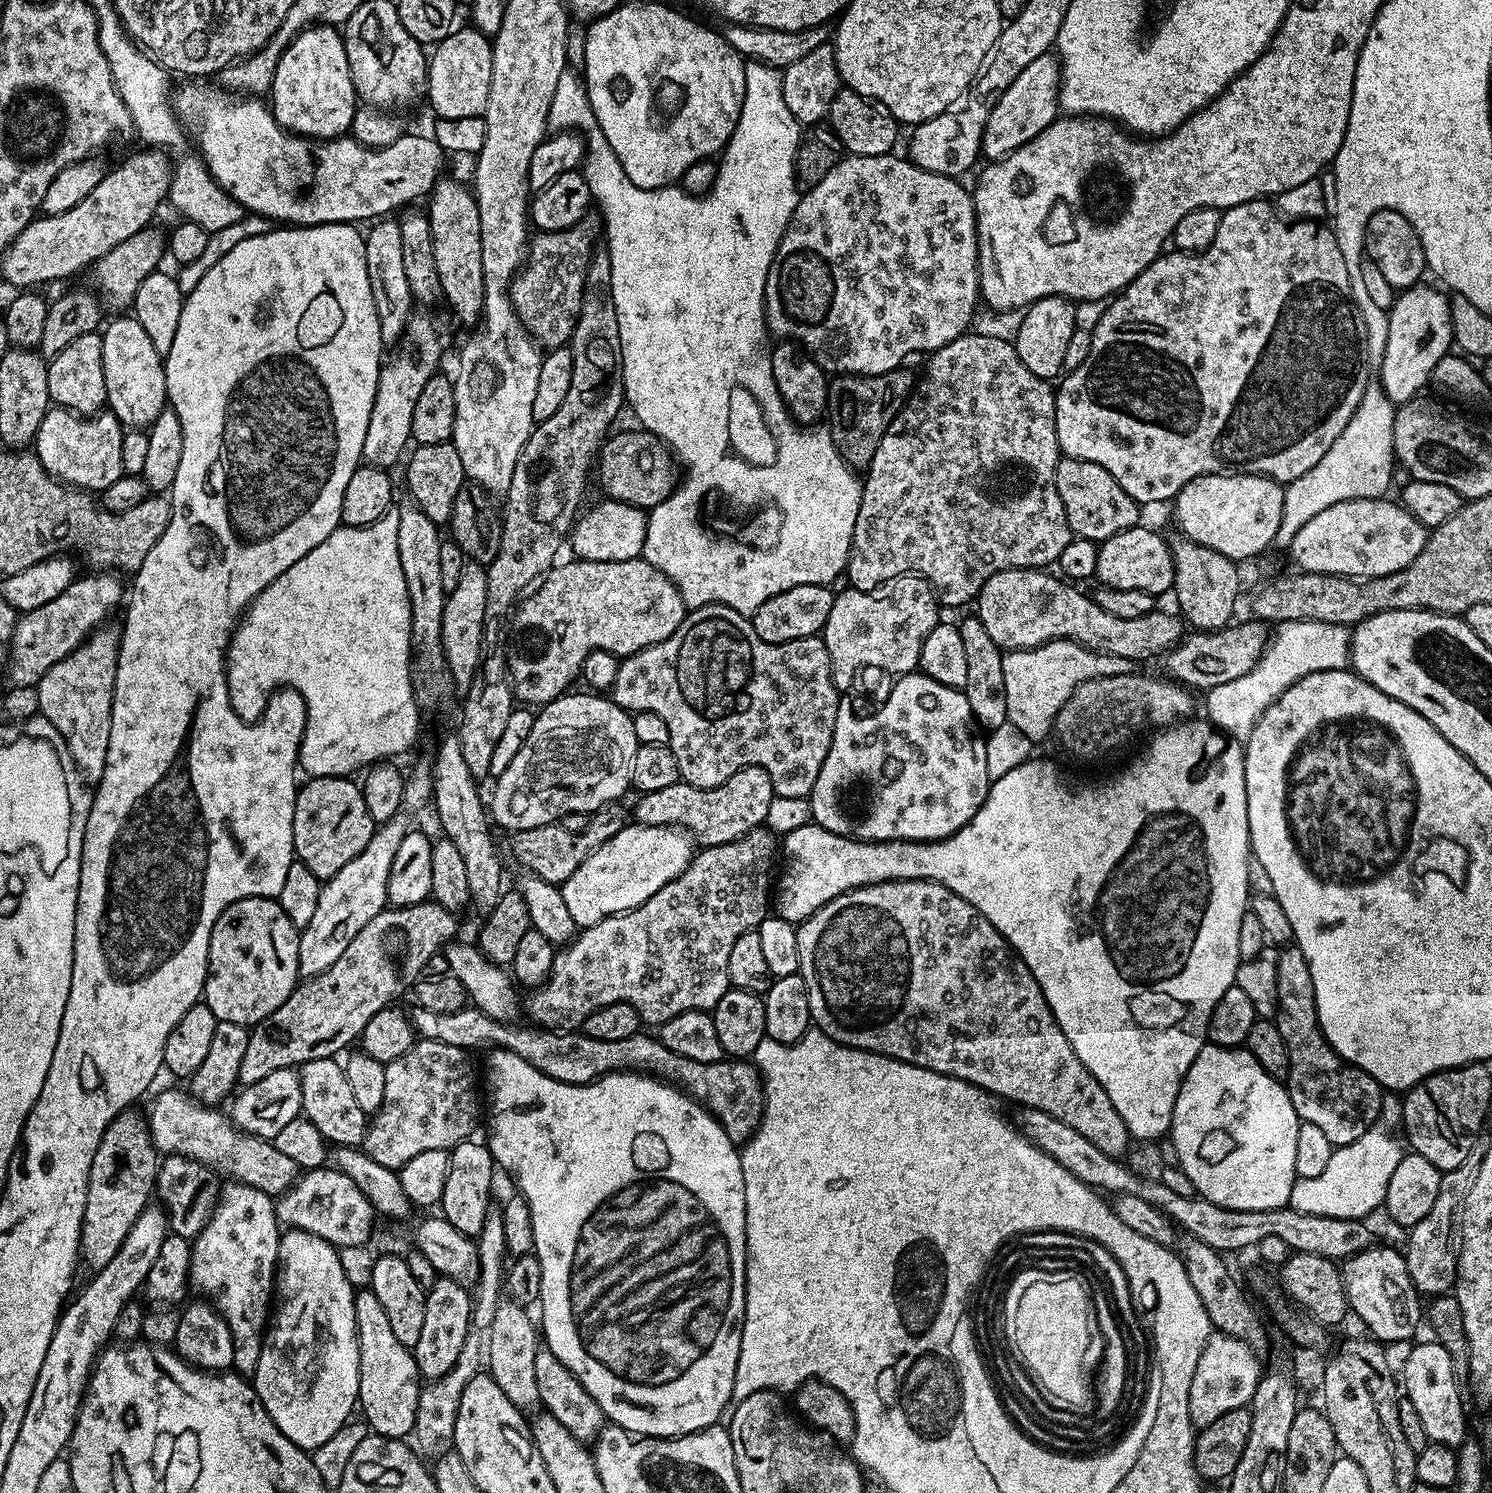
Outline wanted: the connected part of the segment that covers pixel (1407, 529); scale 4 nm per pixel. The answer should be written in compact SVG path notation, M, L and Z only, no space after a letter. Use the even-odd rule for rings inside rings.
M1389 498L1356 499L1337 502L1315 515L1298 533L1290 547L1295 567L1302 572L1349 578L1371 578L1394 574L1426 546L1429 529L1414 518L1403 503Z

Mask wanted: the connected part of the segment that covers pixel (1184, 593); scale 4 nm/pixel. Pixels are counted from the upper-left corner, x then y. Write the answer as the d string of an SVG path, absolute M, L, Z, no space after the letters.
M1187 538L1172 540L1172 561L1174 562L1174 582L1176 600L1180 603L1179 615L1193 629L1202 632L1219 632L1233 623L1236 599L1240 596L1240 572L1237 561L1218 554L1216 550L1204 548Z

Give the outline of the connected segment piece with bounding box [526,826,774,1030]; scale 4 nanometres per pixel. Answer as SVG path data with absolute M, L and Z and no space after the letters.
M767 827L752 829L744 836L718 846L701 847L692 861L658 894L642 906L607 916L602 922L583 929L567 946L556 953L552 969L542 987L527 993L526 1016L533 1025L548 1030L576 1030L583 1025L585 1016L602 1006L626 1002L638 1010L645 1025L665 1024L683 1012L711 1010L730 991L728 963L730 949L742 934L755 932L770 912L768 871L772 868L773 833Z

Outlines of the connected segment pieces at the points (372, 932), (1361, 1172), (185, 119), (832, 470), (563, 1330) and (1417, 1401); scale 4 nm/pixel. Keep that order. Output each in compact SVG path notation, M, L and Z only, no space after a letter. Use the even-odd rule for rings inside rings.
M435 902L408 908L388 906L370 918L330 970L297 983L290 998L249 1031L239 1083L262 1082L274 1070L296 1068L311 1060L330 1060L339 1057L347 1044L355 1045L366 1022L378 1010L396 1002L407 988L409 991L431 956L455 937L456 919L457 913Z
M1396 1094L1385 1095L1380 1107L1380 1117L1358 1138L1349 1144L1333 1147L1330 1163L1318 1178L1298 1178L1290 1190L1289 1205L1302 1214L1322 1214L1326 1218L1346 1218L1364 1220L1377 1208L1383 1209L1386 1186L1398 1162L1406 1155L1405 1149L1392 1135L1398 1132L1404 1118L1401 1097Z
M188 82L185 84L188 84L185 86L185 88L177 87L174 92L174 107L176 109L177 121L179 121L179 123L181 125L183 125L183 127L185 129L187 129L187 131L189 133L191 133L190 131L192 131L193 134L196 135L196 140L198 143L200 143L200 149L198 149L199 155L202 157L204 163L208 165L208 169L210 170L210 174L213 176L213 178L215 180L217 180L218 183L220 183L221 186L223 186L223 188L225 188L226 191L229 192L231 194L231 196L233 196L233 198L235 198L237 200L237 202L239 202L240 205L242 205L245 210L247 210L249 213L252 213L252 214L255 214L258 216L264 216L265 219L267 219L268 221L279 222L281 225L284 225L284 226L303 226L306 224L350 224L350 225L355 225L357 222L360 222L360 221L356 221L356 220L368 220L367 222L372 222L372 221L375 221L377 218L384 218L384 217L387 217L389 214L395 213L395 212L392 212L395 210L395 208L401 207L400 209L403 209L405 206L408 206L408 205L403 206L403 204L408 204L411 202L411 200L420 200L421 199L420 201L423 201L425 199L425 197L427 197L429 195L429 193L431 193L432 187L434 187L434 185L436 184L436 181L441 179L443 172L440 172L440 171L442 171L444 168L444 159L446 159L446 153L445 153L444 149L442 149L438 146L438 142L436 140L432 139L431 135L424 134L424 136L411 136L411 134L405 134L405 135L400 136L396 141L394 141L394 143L392 143L390 146L386 146L385 148L368 148L364 144L359 144L357 142L357 140L352 139L351 135L348 135L348 134L345 134L343 136L337 136L335 140L313 140L312 137L310 137L310 136L297 136L296 133L288 131L287 128L283 128L283 126L280 125L277 122L277 120L274 118L274 114L272 113L271 107L269 107L269 105L267 103L265 103L265 101L264 101L264 104L262 101L260 101L263 99L237 98L235 95L233 95L233 93L217 86L215 83L212 83L212 82Z
M750 60L745 63L744 69L746 70L746 94L742 102L742 114L738 118L738 126L734 130L734 134L728 139L728 144L725 146L722 155L718 160L718 167L716 170L716 181L713 182L712 188L709 192L705 192L703 196L692 196L690 193L685 192L679 186L669 186L666 188L639 188L634 186L634 182L630 182L630 178L626 178L626 170L622 170L622 162L618 162L618 154L614 154L614 150L610 150L610 142L606 142L606 134L602 134L602 130L596 121L594 110L590 106L590 98L588 97L588 88L584 84L583 75L575 67L565 66L562 74L558 77L558 83L554 90L554 99L550 102L550 114L548 115L548 127L553 133L557 132L571 132L579 130L582 133L586 155L582 165L582 171L586 182L592 191L593 201L598 205L600 204L599 211L602 213L602 228L606 233L606 240L608 236L608 245L606 251L610 262L612 263L612 293L614 294L614 310L618 314L618 338L622 342L622 378L624 379L624 399L636 411L636 416L640 419L639 427L646 432L652 432L658 437L666 438L666 443L672 450L673 457L681 465L684 464L688 467L688 473L683 473L682 479L677 483L676 489L657 506L648 512L648 525L646 526L646 542L644 543L644 550L642 558L646 562L650 562L650 566L654 566L658 570L662 570L662 574L666 574L666 578L670 578L670 582L674 582L674 586L678 590L678 594L682 594L684 599L685 609L691 610L694 608L701 608L707 604L725 604L734 610L738 610L744 616L751 617L752 613L758 610L758 606L762 606L762 602L766 602L766 598L770 598L774 594L782 594L782 590L790 590L794 586L802 586L803 584L826 584L831 585L832 579L836 575L843 573L848 567L848 555L852 549L852 535L854 534L854 526L858 518L858 510L860 509L860 499L862 498L862 480L859 475L852 469L847 462L838 454L838 450L834 446L831 434L828 433L827 427L824 426L805 426L796 423L791 414L788 412L788 407L784 404L782 394L778 390L778 386L774 382L774 374L772 373L772 358L770 355L770 333L768 331L768 316L764 313L764 295L766 294L766 274L770 274L770 266L774 262L774 254L780 245L780 239L784 233L788 231L788 223L792 221L792 215L796 209L796 201L798 199L798 189L796 187L796 151L800 149L800 142L802 139L802 125L794 118L794 114L790 114L790 109L786 106L786 98L782 98L782 78L784 77L781 69L763 64L757 60ZM700 512L725 512L726 515L732 516L732 520L724 520L720 524L720 533L715 536L712 532L707 532L704 529L704 520L700 517Z
M493 1048L493 1049L491 1049L491 1051L489 1051L489 1052L488 1052L488 1053L487 1053L487 1056L488 1056L488 1065L486 1065L486 1066L485 1066L485 1068L484 1068L484 1072L483 1072L483 1068L482 1068L482 1076L483 1076L483 1079L484 1079L484 1076L485 1076L485 1078L486 1078L486 1079L488 1079L488 1088L489 1088L489 1090L490 1090L490 1091L492 1091L492 1109L490 1109L490 1110L489 1110L489 1112L488 1112L488 1109L487 1109L487 1112L486 1112L486 1118L487 1118L487 1114L488 1114L488 1137L486 1137L486 1143L487 1143L487 1146L488 1146L488 1148L489 1148L489 1150L490 1150L490 1151L491 1151L491 1152L492 1152L492 1158L493 1158L493 1161L495 1161L495 1163L496 1163L496 1164L497 1164L497 1165L499 1165L499 1167L500 1167L500 1164L501 1164L501 1166L502 1166L502 1167L504 1167L504 1168L505 1168L505 1170L506 1170L506 1171L508 1171L508 1172L509 1172L509 1174L510 1174L510 1175L512 1175L512 1176L513 1176L513 1178L514 1178L514 1179L516 1179L516 1184L517 1184L517 1186L518 1186L518 1187L520 1187L520 1188L517 1188L517 1189L518 1189L518 1192L519 1192L519 1195L521 1195L521 1196L523 1196L523 1198L524 1198L524 1200L525 1200L525 1202L527 1202L527 1203L528 1203L528 1205L529 1205L529 1206L530 1206L530 1216L531 1216L531 1218L532 1218L532 1225L533 1225L533 1226L534 1226L534 1254L535 1254L535 1255L536 1255L536 1257L537 1257L537 1258L538 1258L538 1262L539 1262L539 1263L540 1263L540 1265L541 1265L541 1266L542 1266L542 1290L541 1290L541 1291L540 1291L540 1298L539 1298L539 1301L538 1301L538 1309L539 1309L539 1308L540 1308L540 1316L539 1316L539 1312L538 1312L538 1320L539 1320L539 1323L540 1323L540 1324L541 1324L541 1325L542 1325L542 1340L543 1340L543 1343L544 1343L544 1344L545 1344L545 1345L546 1345L546 1347L547 1347L547 1348L548 1348L548 1349L550 1349L550 1351L551 1351L551 1352L552 1352L552 1353L553 1353L553 1354L554 1354L554 1356L555 1356L555 1357L556 1357L556 1358L558 1358L558 1362L562 1362L562 1366L566 1366L566 1370L570 1370L570 1371L571 1371L571 1372L573 1372L573 1373L574 1373L574 1374L575 1374L575 1376L576 1376L576 1377L577 1377L577 1378L578 1378L578 1382L582 1382L582 1386L583 1386L583 1387L584 1387L584 1389L586 1389L586 1391L587 1391L587 1392L588 1392L588 1393L589 1393L589 1394L590 1394L590 1398L594 1398L594 1399L595 1399L595 1400L596 1400L596 1401L597 1401L597 1402L598 1402L598 1406L599 1406L599 1407L600 1407L600 1409L602 1409L602 1411L603 1411L603 1412L604 1412L604 1415L605 1415L605 1417L607 1417L607 1419L608 1419L608 1420L609 1420L609 1421L611 1421L611 1423L614 1423L614 1424L616 1424L616 1425L618 1425L618 1427L620 1427L620 1428L624 1428L624 1429L625 1429L625 1430L626 1430L626 1431L627 1431L627 1432L630 1432L630 1433L633 1433L633 1434L635 1434L635 1435L636 1435L636 1436L637 1436L637 1437L640 1437L640 1438L643 1438L643 1437L645 1437L645 1436L654 1436L654 1437L657 1437L657 1438L671 1438L671 1437L674 1437L674 1436L689 1436L689 1435L690 1435L690 1433L692 1433L692 1432L700 1432L700 1431L702 1431L702 1429L704 1429L704 1428L708 1428L708 1427L710 1427L710 1426L711 1426L711 1425L712 1425L712 1424L715 1424L715 1423L717 1423L717 1421L719 1421L719 1420L720 1420L720 1419L721 1419L721 1418L720 1418L720 1417L719 1417L719 1416L720 1416L720 1415L722 1415L722 1414L723 1414L723 1412L724 1412L724 1407L726 1407L726 1408L725 1408L725 1412L726 1412L726 1409L727 1409L727 1408L728 1408L728 1407L729 1407L729 1404L730 1404L730 1401L731 1401L731 1400L732 1400L732 1391L733 1391L733 1390L734 1390L734 1370L738 1370L738 1354L739 1354L739 1353L740 1353L740 1343L741 1343L741 1342L742 1342L742 1326L743 1326L743 1325L744 1325L744 1307L745 1307L745 1306L746 1306L746 1290L745 1290L745 1289L744 1289L744 1271L745 1271L745 1270L746 1270L746 1182L745 1182L745 1181L744 1181L744 1179L743 1179L743 1178L742 1178L742 1162L741 1162L741 1161L740 1161L740 1153L739 1153L739 1151L738 1151L738 1148L737 1148L737 1145L735 1145L735 1144L733 1144L733 1143L732 1143L732 1140L731 1140L731 1139L730 1139L730 1138L729 1138L729 1137L728 1137L728 1135L727 1135L727 1134L726 1134L726 1130L722 1130L722 1126L721 1126L721 1125L720 1125L720 1124L719 1124L719 1122L717 1122L717 1121L716 1121L716 1119L715 1119L715 1118L714 1118L714 1117L713 1117L713 1116L711 1116L711 1114L709 1114L709 1112L708 1112L708 1111L706 1111L706 1109L704 1109L704 1108L703 1108L703 1107L702 1107L702 1105L701 1105L701 1104L700 1104L700 1103L699 1103L699 1102L697 1102L697 1100L694 1100L694 1099L692 1099L692 1097L691 1097L691 1096L689 1096L689 1095L687 1095L687 1094L685 1094L685 1093L683 1093L683 1092L681 1092L681 1091L680 1091L680 1089L679 1089L679 1088L677 1088L677 1087L675 1087L675 1086L673 1086L673 1085L672 1085L672 1084L671 1084L671 1083L668 1083L668 1082L665 1082L665 1081L663 1081L663 1080L658 1080L658 1079L656 1079L656 1077L655 1077L655 1076L653 1076L653 1075L651 1075L651 1074L645 1074L645 1073L642 1073L642 1072L611 1072L611 1074L610 1074L610 1075L609 1075L609 1076L600 1076L600 1077L598 1077L598 1078L597 1078L597 1080L591 1080L591 1082L590 1082L590 1083L589 1083L589 1084L567 1084L567 1083L566 1083L566 1082L558 1082L558 1081L557 1081L557 1080L555 1080L555 1079L554 1079L554 1078L550 1078L550 1077L549 1077L549 1076L547 1076L547 1075L546 1075L546 1074L542 1074L542 1073L541 1073L541 1072L540 1072L540 1071L539 1071L539 1070L537 1070L537 1069L536 1069L536 1068L535 1068L535 1067L534 1067L534 1066L530 1066L530 1062L526 1062L526 1058L518 1058L518 1054L514 1054L514 1053L513 1053L513 1052L511 1052L511 1051L510 1051L510 1050L506 1050L506 1049L505 1049L505 1048Z
M1428 1338L1425 1344L1415 1344L1411 1345L1413 1348L1404 1360L1403 1395L1414 1402L1414 1410L1418 1410L1418 1418L1422 1418L1422 1426L1426 1429L1429 1441L1457 1449L1469 1432L1468 1424L1464 1421L1464 1400L1460 1397L1462 1386L1454 1378L1450 1354L1446 1354L1446 1349L1432 1338Z

